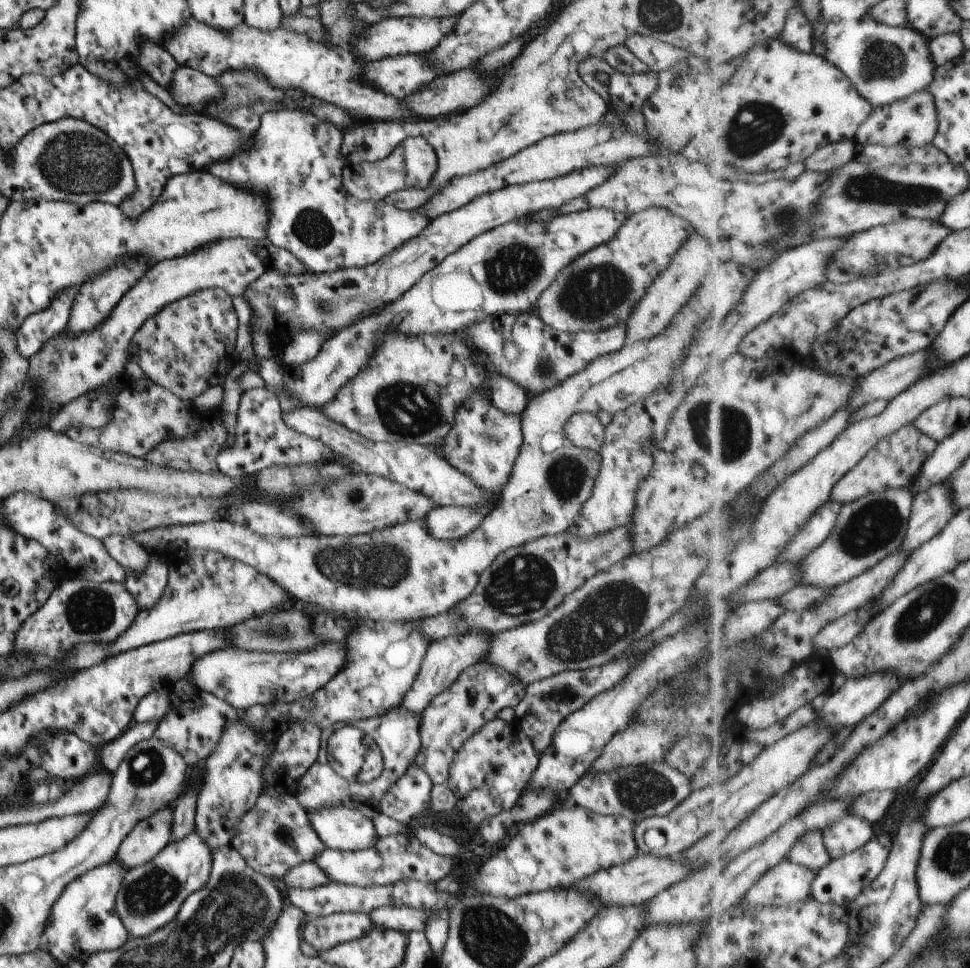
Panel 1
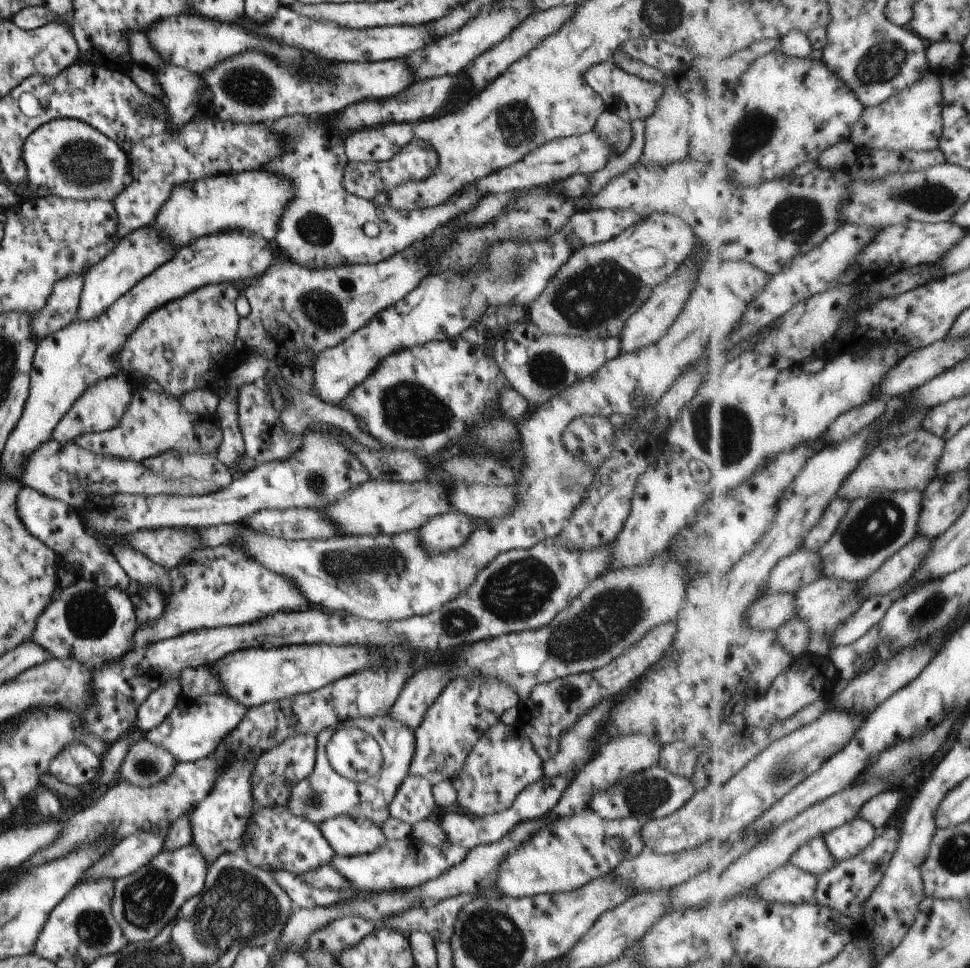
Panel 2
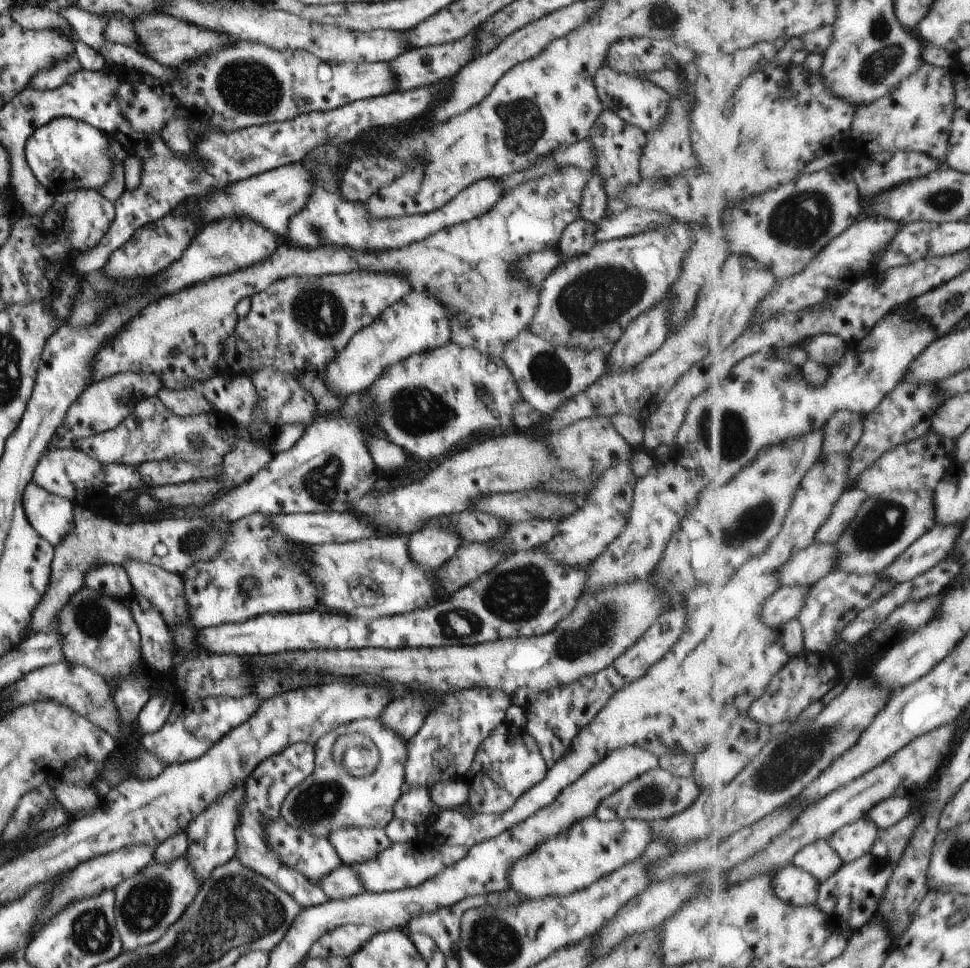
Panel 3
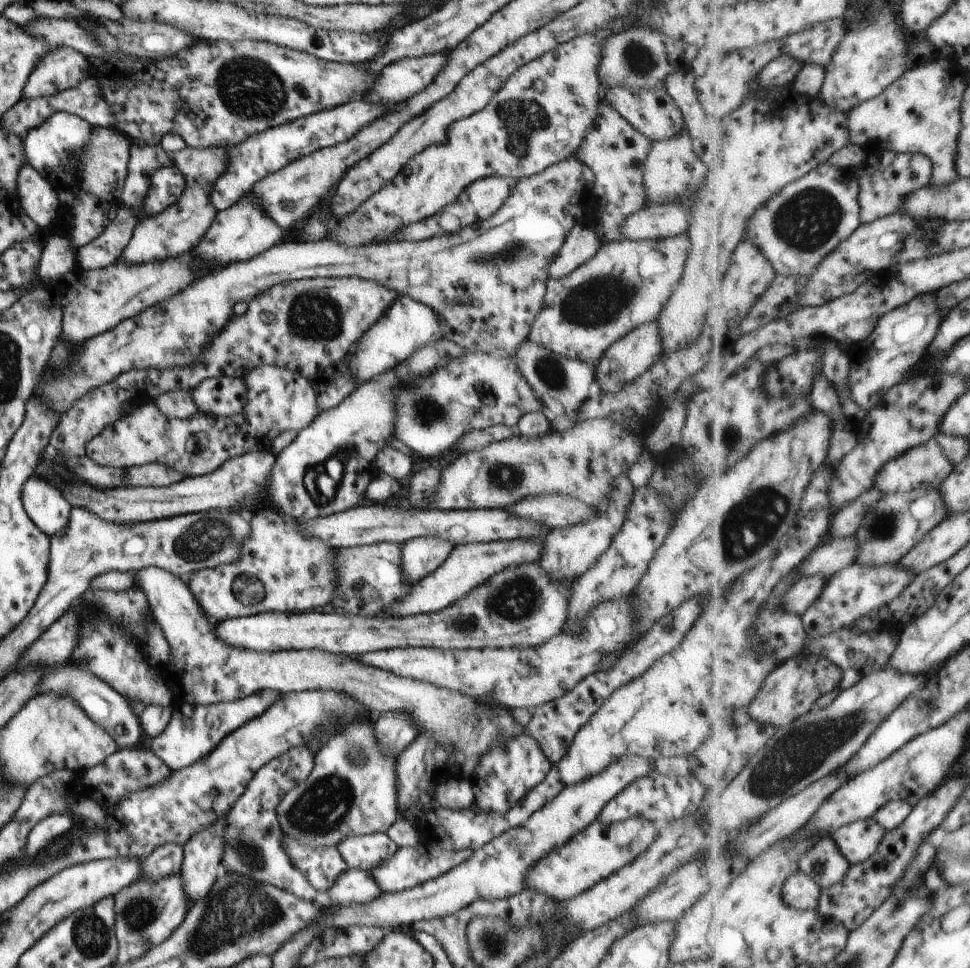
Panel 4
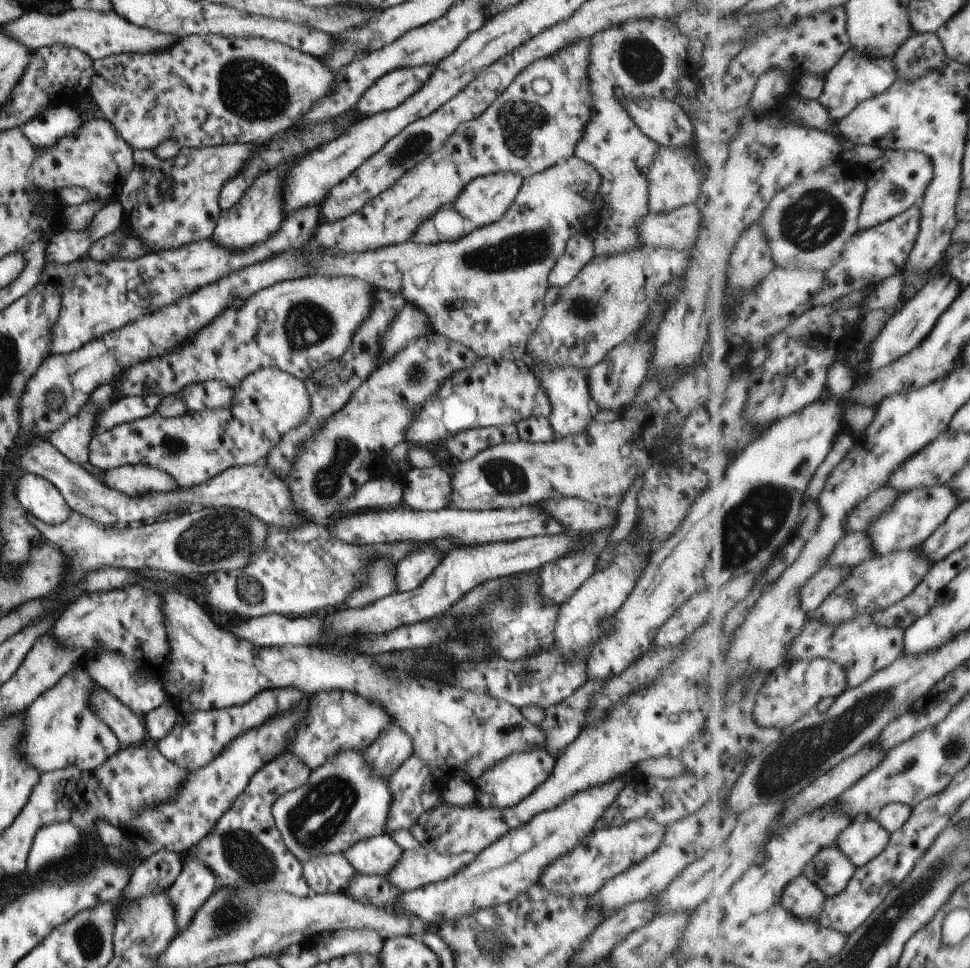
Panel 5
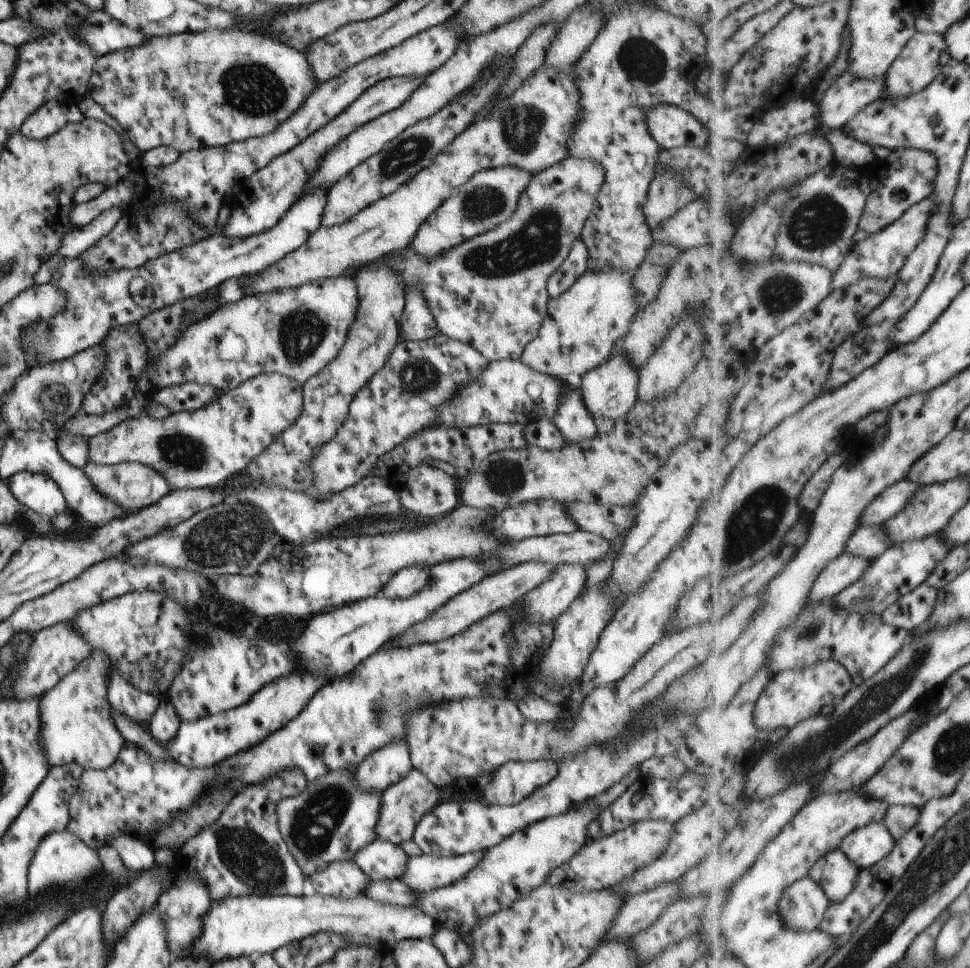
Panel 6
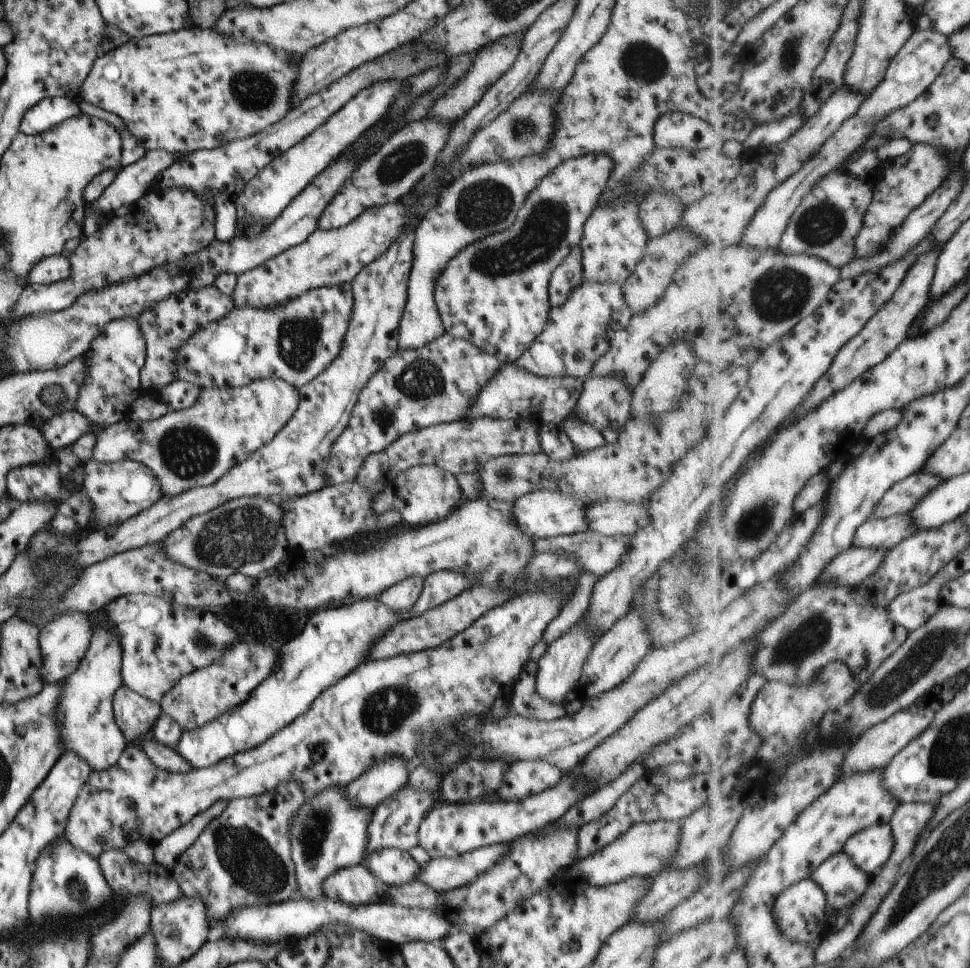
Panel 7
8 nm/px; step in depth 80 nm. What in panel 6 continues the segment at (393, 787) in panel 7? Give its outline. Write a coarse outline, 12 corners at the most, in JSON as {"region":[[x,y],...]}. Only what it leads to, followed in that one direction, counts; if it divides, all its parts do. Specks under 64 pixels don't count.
{"region":[[404,740],[363,758],[355,784],[382,792],[412,765]]}

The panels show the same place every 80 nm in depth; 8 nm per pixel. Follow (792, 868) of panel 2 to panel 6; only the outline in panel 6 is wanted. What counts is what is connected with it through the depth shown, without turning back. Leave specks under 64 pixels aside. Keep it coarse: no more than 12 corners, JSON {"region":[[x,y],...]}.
{"region":[[810,877],[790,885],[781,900],[785,922],[818,930],[829,906]]}

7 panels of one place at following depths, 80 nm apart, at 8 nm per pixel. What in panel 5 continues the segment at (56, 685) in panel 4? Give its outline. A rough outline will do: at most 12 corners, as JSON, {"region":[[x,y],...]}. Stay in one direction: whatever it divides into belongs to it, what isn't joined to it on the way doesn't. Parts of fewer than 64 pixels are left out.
{"region":[[89,688],[87,706],[119,748],[142,745],[141,718],[105,688]]}

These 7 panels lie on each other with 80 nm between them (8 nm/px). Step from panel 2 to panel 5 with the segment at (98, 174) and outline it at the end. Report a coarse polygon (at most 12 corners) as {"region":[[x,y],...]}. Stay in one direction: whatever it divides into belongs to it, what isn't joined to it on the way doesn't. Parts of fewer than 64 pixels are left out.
{"region":[[69,104],[47,106],[20,130],[37,150],[83,126]]}

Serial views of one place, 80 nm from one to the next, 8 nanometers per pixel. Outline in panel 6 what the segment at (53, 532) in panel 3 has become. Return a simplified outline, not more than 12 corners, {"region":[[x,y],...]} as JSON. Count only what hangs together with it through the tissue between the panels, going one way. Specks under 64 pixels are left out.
{"region":[[17,472],[5,485],[24,509],[46,519],[67,508],[45,474]]}

